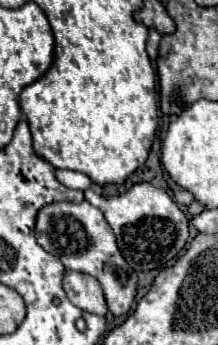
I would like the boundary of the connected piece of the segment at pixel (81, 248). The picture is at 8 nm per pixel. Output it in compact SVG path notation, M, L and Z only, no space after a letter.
M54 201L44 205L36 215L36 241L48 253L56 255L66 269L82 271L96 277L104 287L108 309L114 317L122 317L130 311L136 297L138 279L134 269L122 259L114 233L110 225L104 221L104 215L102 211L98 211L98 207L94 207L88 201Z

